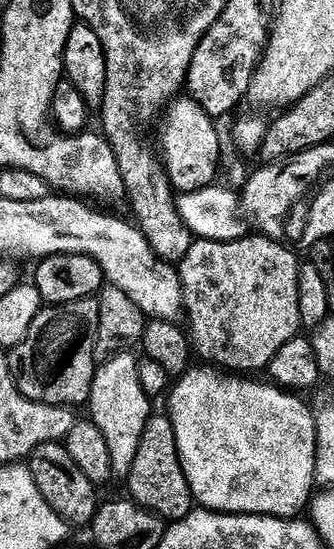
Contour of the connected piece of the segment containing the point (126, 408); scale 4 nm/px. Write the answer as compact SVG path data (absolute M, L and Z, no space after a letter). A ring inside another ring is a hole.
M120 351L110 358L107 366L100 368L95 375L89 410L90 420L105 435L109 443L109 451L116 458L130 463L139 450L139 441L145 435L145 427L153 416L152 398L143 386L141 362L131 351Z

